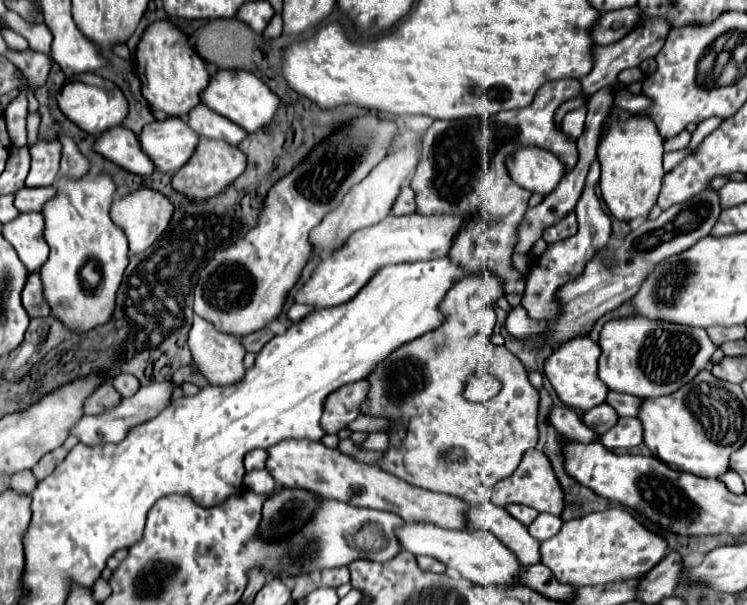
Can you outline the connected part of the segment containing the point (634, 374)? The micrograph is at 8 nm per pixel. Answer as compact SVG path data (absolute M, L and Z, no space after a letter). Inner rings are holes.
M627 316L609 320L599 334L599 378L609 390L633 394L639 398L663 396L679 390L707 368L715 344L703 328L671 324L663 320L647 320L643 316Z

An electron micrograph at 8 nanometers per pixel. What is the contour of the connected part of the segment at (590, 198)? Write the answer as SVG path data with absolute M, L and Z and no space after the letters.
M595 160L595 164L591 164L589 174L587 174L587 186L585 186L581 198L579 198L579 202L575 206L579 232L575 236L563 240L563 242L549 244L547 250L543 252L543 256L539 258L539 262L529 272L527 288L525 288L525 294L521 298L521 306L527 310L529 318L533 318L533 320L547 320L547 322L553 320L553 316L557 314L555 290L559 286L563 286L567 280L573 280L575 276L579 276L579 272L583 272L587 260L591 260L595 256L595 252L609 242L611 220L603 212L601 202L599 202L599 198L597 198L597 194L593 190L597 186L597 182L599 182L599 174L601 174L601 166L599 166L599 160Z

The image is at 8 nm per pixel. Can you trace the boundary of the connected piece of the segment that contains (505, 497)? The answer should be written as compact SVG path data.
M531 448L523 454L523 460L521 460L519 468L511 476L507 476L507 478L499 480L499 484L495 484L491 502L495 506L523 504L523 506L535 508L537 512L549 512L549 514L559 516L563 512L563 490L561 490L555 474L551 470L551 464L549 464L547 456L543 452L539 452L537 448Z

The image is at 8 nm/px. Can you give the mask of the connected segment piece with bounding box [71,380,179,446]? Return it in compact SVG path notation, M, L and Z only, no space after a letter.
M167 380L167 382L155 382L155 384L149 384L149 386L141 386L137 394L129 396L129 398L123 398L119 406L99 414L99 416L83 416L75 428L71 430L73 436L77 436L81 442L93 446L93 444L105 444L105 442L121 442L127 434L129 428L137 426L137 424L143 424L147 420L151 420L153 416L157 416L169 402L171 402L171 394L173 390L177 388L179 384Z

